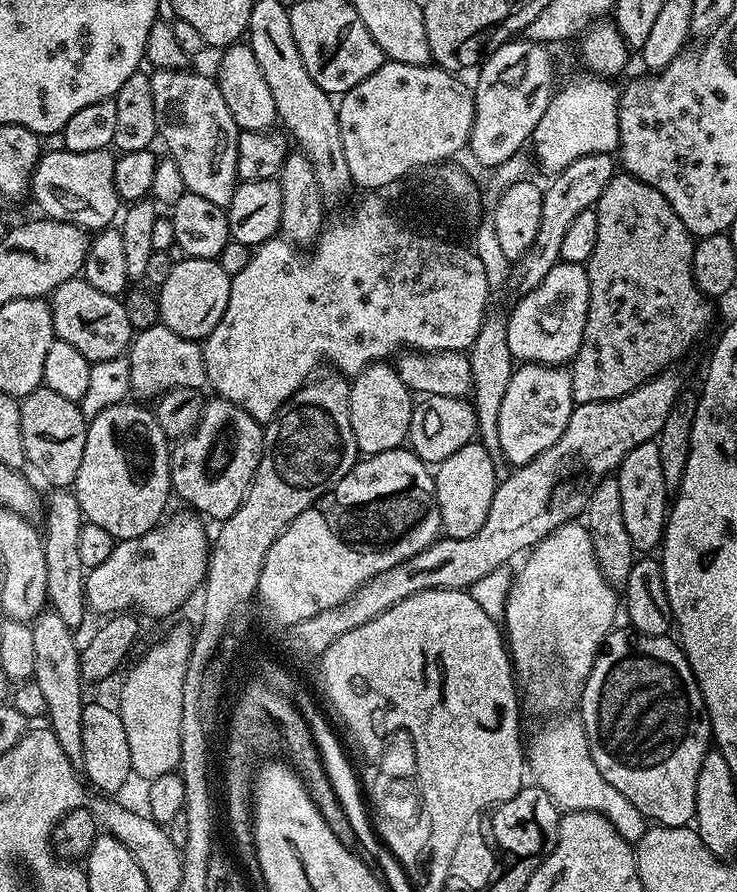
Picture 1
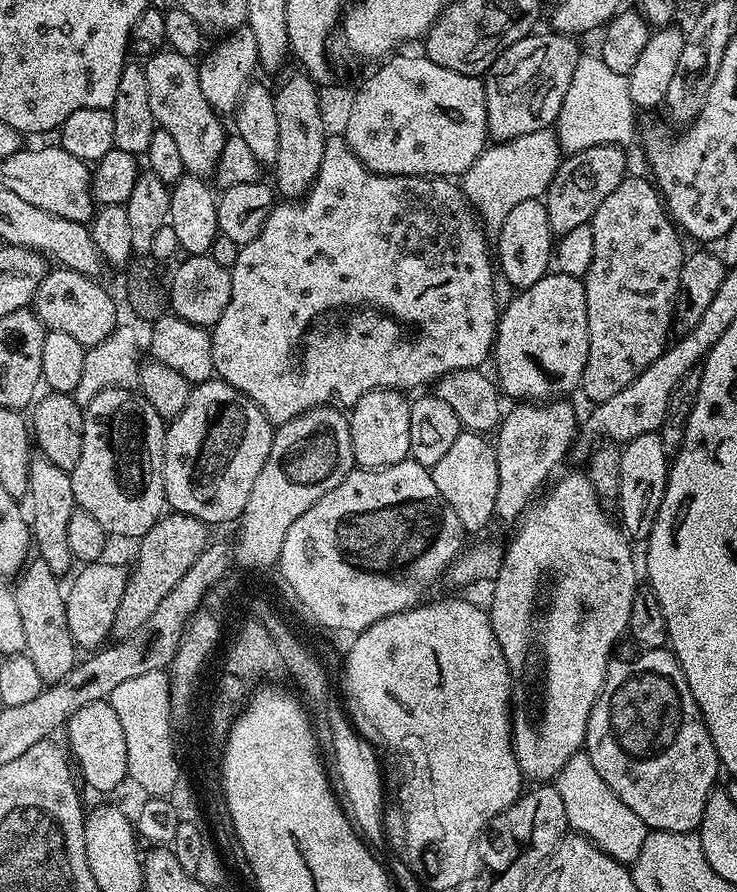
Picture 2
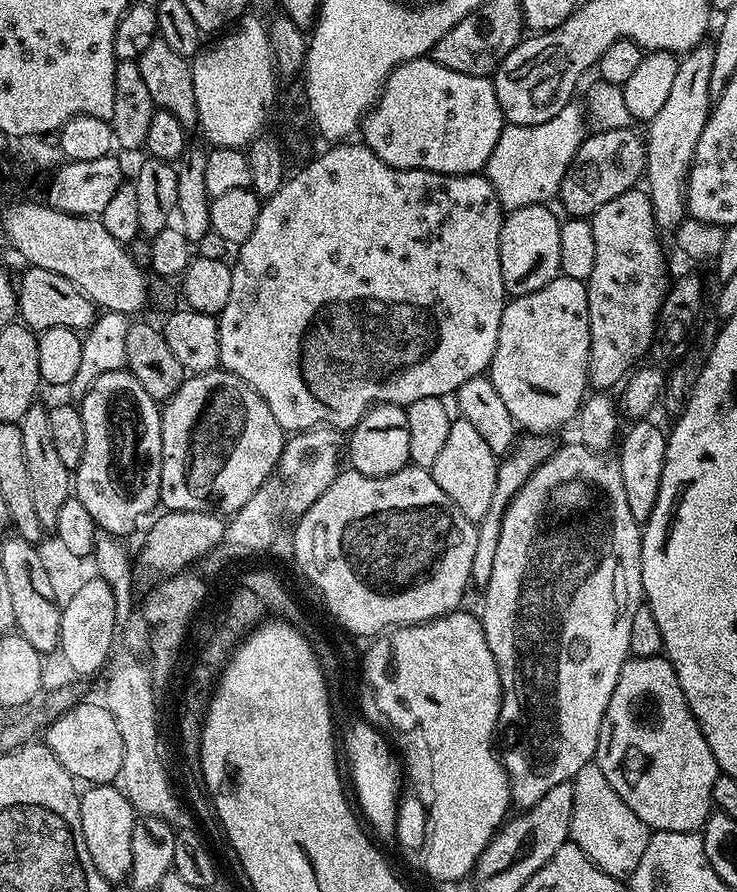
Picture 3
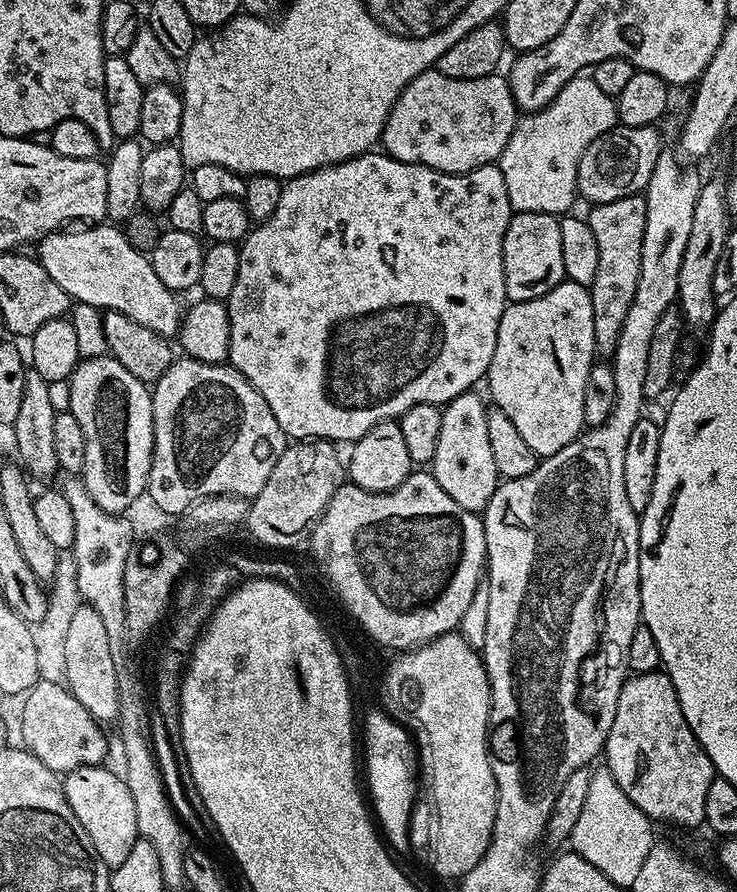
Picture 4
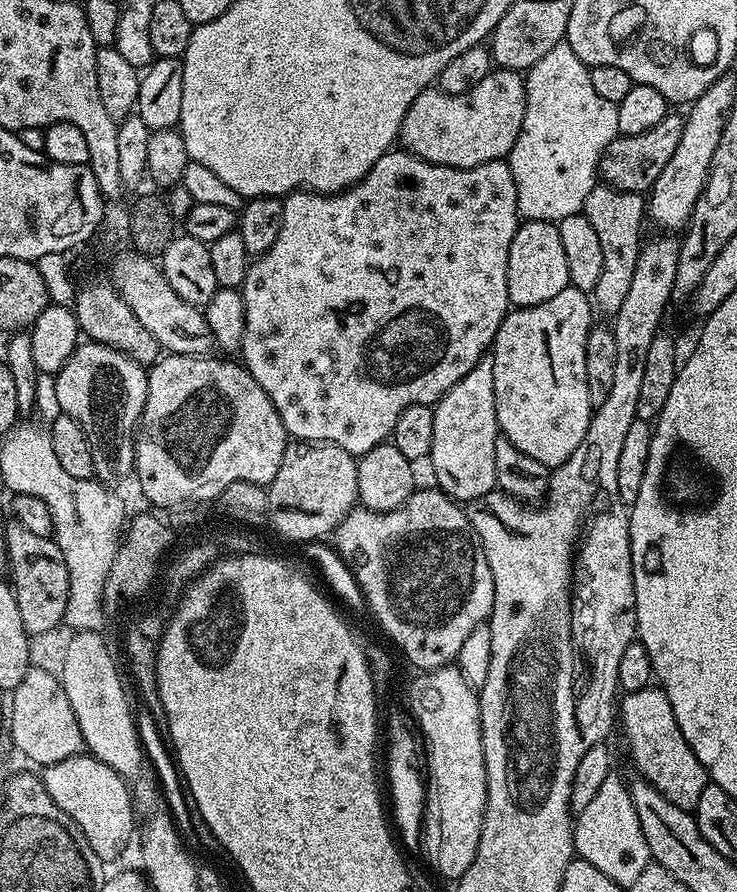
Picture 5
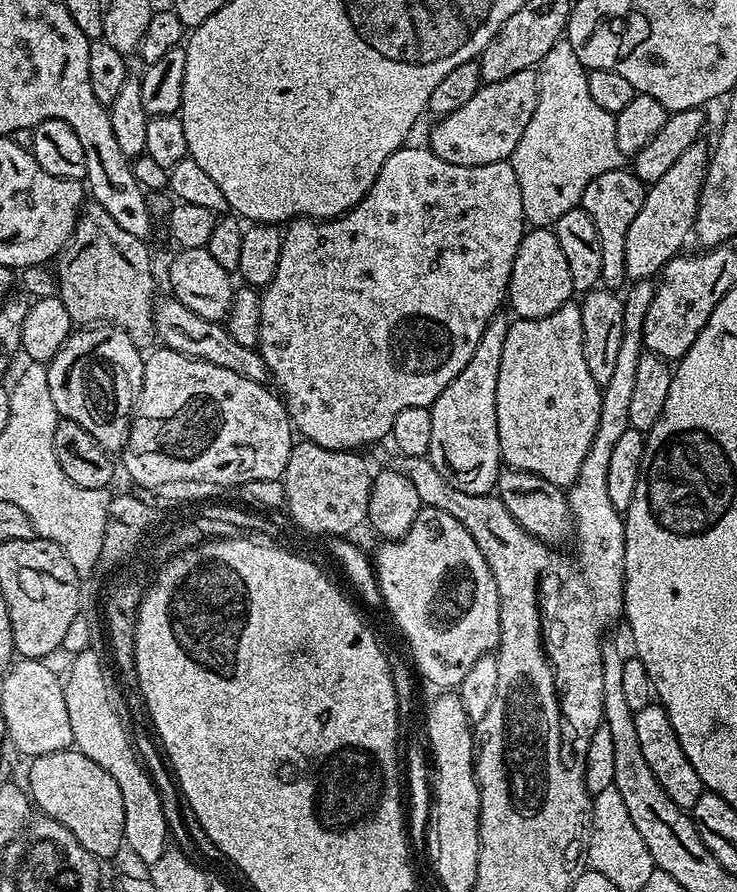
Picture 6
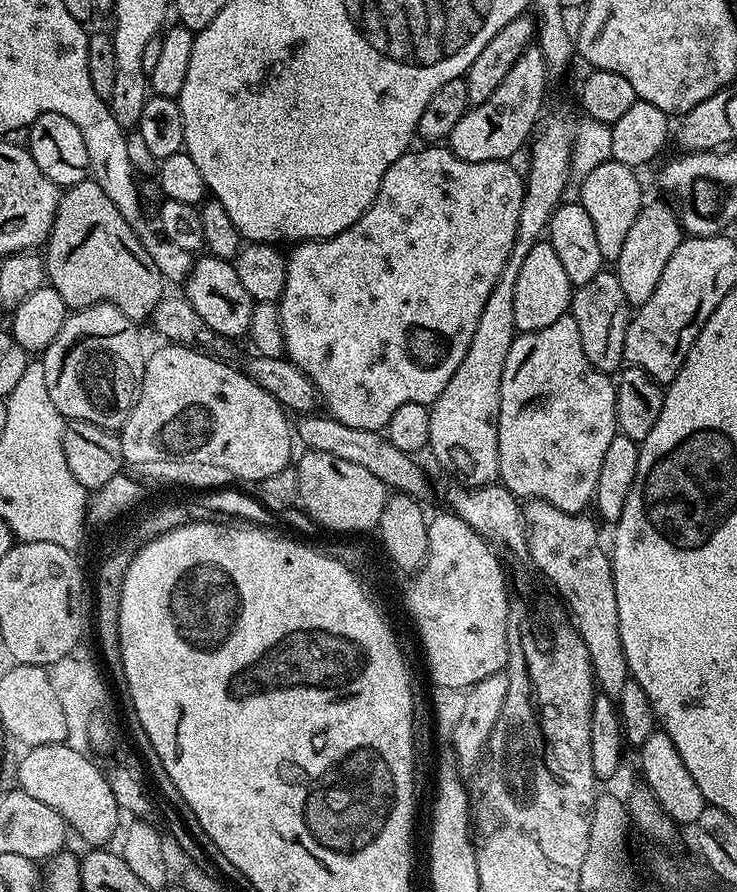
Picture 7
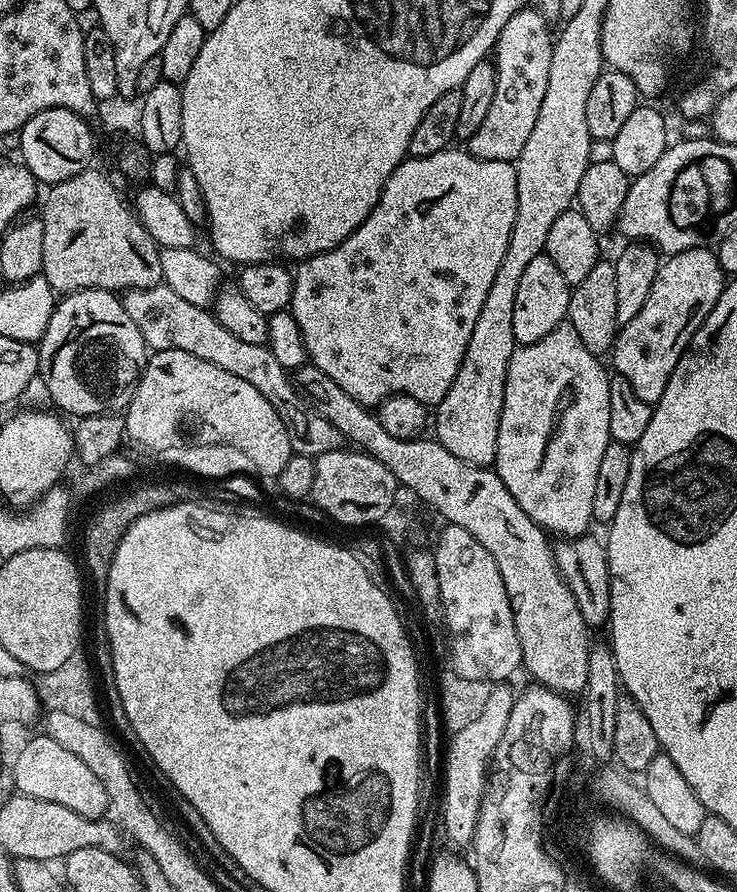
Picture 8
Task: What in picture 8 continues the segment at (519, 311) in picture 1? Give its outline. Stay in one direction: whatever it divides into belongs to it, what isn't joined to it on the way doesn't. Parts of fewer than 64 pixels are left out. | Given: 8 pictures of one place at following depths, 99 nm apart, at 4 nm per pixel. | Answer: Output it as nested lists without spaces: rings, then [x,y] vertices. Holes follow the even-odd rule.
[[[567,322],[550,330],[546,338],[538,338],[538,342],[519,345],[508,363],[494,471],[502,478],[506,490],[514,494],[514,502],[530,514],[539,528],[556,538],[583,536],[594,524],[592,511],[598,465],[602,463],[602,454],[612,440],[610,372],[600,363],[601,357],[586,350],[582,338],[578,338],[578,330]]]

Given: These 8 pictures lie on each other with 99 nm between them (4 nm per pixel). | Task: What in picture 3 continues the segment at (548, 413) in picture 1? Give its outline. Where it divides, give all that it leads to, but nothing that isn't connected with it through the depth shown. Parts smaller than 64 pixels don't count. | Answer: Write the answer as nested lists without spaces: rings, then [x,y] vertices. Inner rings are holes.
[[[524,434],[512,445],[512,451],[499,461],[496,469],[496,485],[494,498],[490,498],[490,510],[478,522],[478,550],[474,550],[474,566],[472,567],[471,583],[483,586],[490,582],[490,570],[494,570],[494,553],[498,551],[498,534],[502,530],[502,518],[509,502],[519,494],[522,486],[531,478],[554,451],[549,437],[544,434]]]

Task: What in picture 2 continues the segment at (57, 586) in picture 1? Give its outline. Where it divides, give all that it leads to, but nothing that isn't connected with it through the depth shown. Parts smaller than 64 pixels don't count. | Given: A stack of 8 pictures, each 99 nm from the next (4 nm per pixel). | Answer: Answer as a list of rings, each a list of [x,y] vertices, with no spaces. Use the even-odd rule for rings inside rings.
[[[33,455],[26,504],[30,509],[30,527],[34,548],[35,551],[40,551],[37,552],[39,559],[44,560],[49,570],[55,574],[61,574],[68,567],[73,567],[70,542],[66,542],[66,529],[70,523],[70,514],[74,514],[78,505],[74,498],[74,486],[70,473],[54,466],[54,462],[50,462],[44,456]]]

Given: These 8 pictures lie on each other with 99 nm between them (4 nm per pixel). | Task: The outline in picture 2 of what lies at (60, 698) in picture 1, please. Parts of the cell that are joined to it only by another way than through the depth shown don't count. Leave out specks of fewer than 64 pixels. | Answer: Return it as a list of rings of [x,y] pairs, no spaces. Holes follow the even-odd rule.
[[[34,558],[24,566],[14,588],[15,600],[24,624],[25,653],[38,671],[41,683],[48,686],[61,681],[78,662],[78,646],[73,642],[69,618],[66,617],[66,598],[56,580],[56,574],[49,570],[44,560]]]

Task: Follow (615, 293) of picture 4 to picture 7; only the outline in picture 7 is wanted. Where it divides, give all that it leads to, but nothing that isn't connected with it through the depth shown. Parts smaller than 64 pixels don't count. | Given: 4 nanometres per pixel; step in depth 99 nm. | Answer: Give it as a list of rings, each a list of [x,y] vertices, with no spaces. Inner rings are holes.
[[[611,159],[602,162],[602,166],[594,166],[594,170],[590,170],[590,174],[586,174],[579,181],[578,202],[584,207],[586,214],[590,214],[594,234],[598,237],[598,250],[602,250],[605,262],[614,262],[618,254],[622,254],[626,234],[630,234],[630,226],[634,226],[640,209],[646,203],[644,188],[636,176],[639,176],[637,169]]]

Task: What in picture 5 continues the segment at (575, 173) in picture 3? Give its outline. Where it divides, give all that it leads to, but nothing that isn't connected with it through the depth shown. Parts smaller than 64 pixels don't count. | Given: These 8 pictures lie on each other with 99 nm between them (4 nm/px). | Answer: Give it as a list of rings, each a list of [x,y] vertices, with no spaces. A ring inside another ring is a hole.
[[[669,114],[662,118],[662,122],[658,122],[658,126],[646,130],[646,134],[617,136],[600,156],[599,179],[618,190],[647,193],[654,186],[654,182],[658,182],[658,174],[662,174],[666,162],[670,162],[678,142],[682,142],[683,126],[683,115]]]

